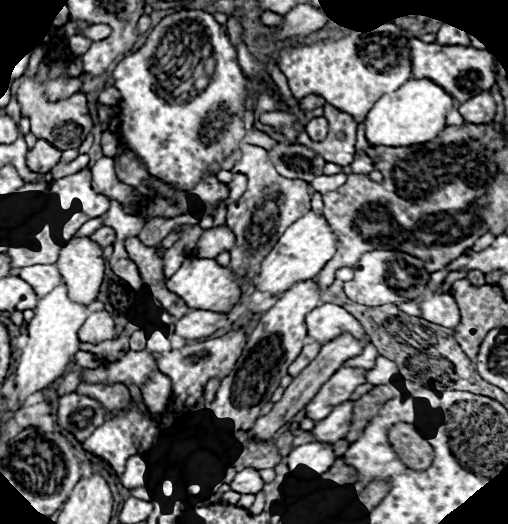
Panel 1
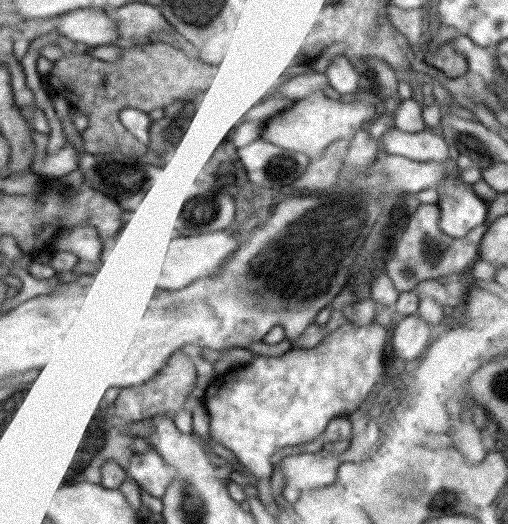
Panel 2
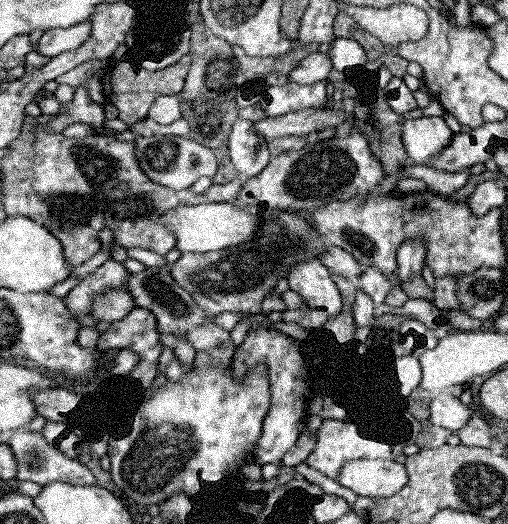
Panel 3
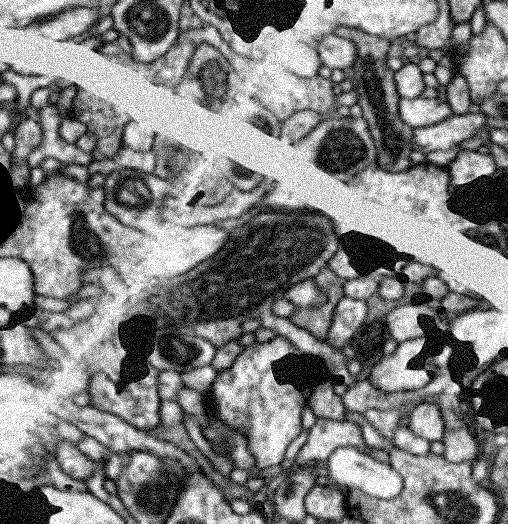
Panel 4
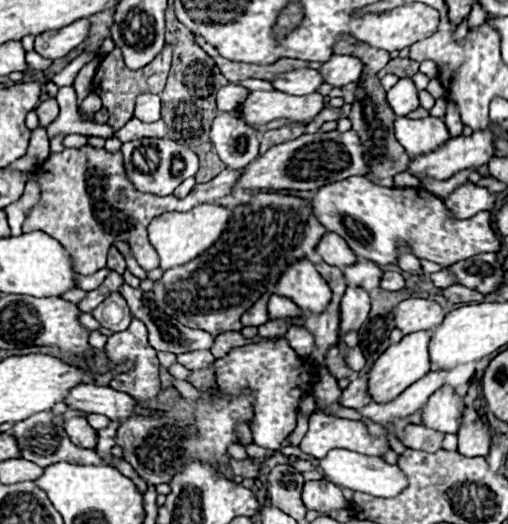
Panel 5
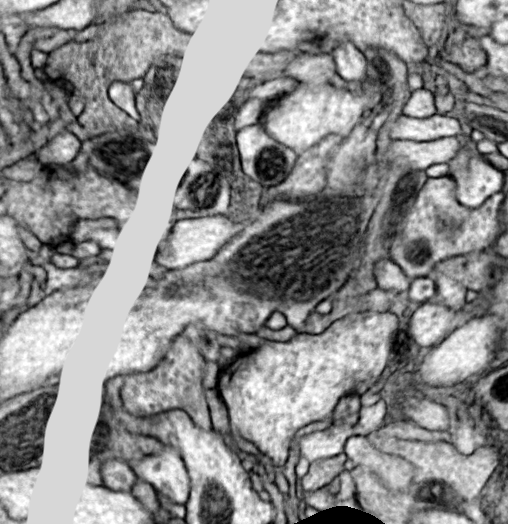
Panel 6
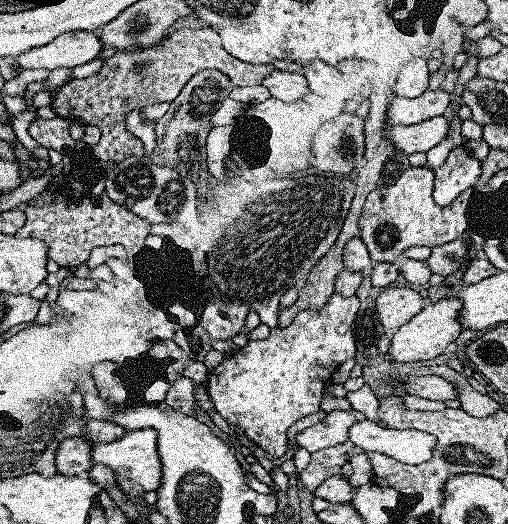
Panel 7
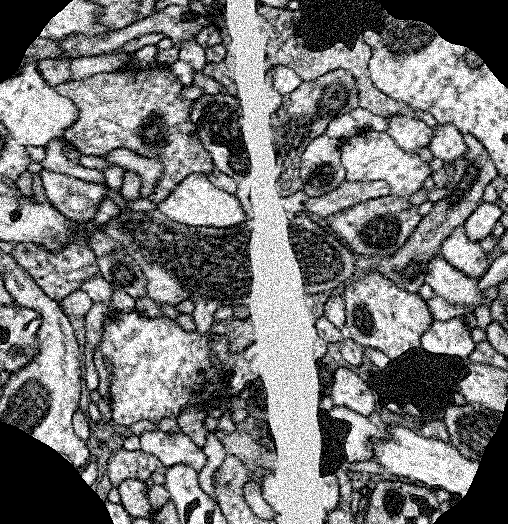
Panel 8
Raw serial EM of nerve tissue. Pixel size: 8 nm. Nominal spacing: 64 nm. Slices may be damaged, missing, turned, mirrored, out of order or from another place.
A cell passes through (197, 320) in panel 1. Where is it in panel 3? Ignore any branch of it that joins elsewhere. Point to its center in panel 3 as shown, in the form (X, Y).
(341, 262)

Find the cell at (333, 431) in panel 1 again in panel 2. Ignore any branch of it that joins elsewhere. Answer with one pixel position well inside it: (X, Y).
(306, 83)

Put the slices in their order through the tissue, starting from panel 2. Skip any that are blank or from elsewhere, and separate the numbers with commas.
2, 6, 7, 8, 4, 5, 3, 1

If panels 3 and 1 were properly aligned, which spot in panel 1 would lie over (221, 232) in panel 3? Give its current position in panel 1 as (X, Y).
(297, 246)

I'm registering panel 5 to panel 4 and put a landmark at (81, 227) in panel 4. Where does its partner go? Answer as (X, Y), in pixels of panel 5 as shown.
(98, 199)

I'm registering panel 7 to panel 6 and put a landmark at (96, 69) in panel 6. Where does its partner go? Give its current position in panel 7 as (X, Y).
(111, 100)

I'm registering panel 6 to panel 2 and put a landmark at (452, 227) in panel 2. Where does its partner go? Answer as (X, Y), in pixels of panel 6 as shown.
(467, 196)

